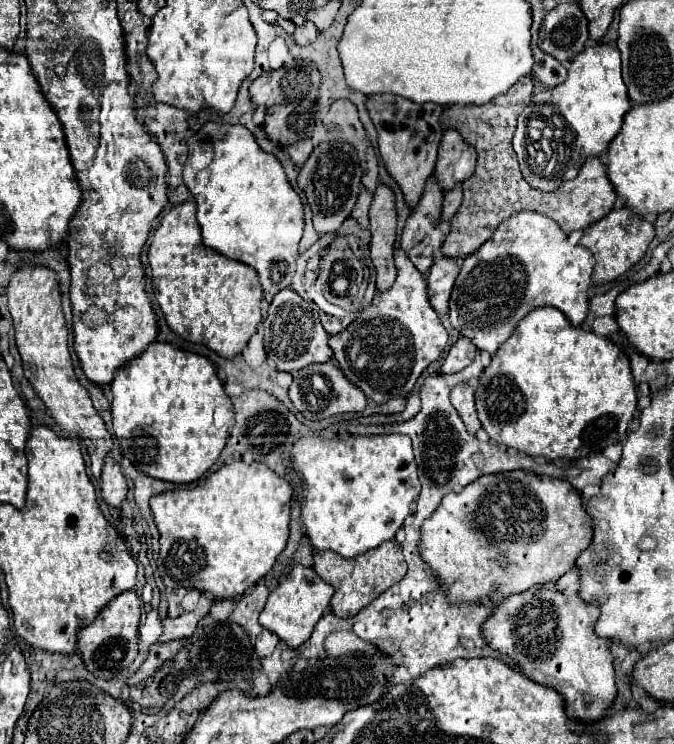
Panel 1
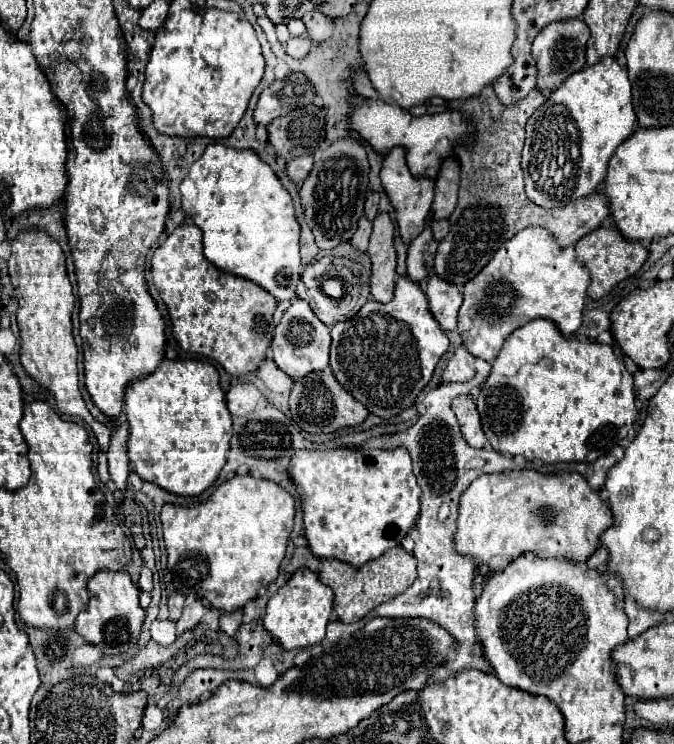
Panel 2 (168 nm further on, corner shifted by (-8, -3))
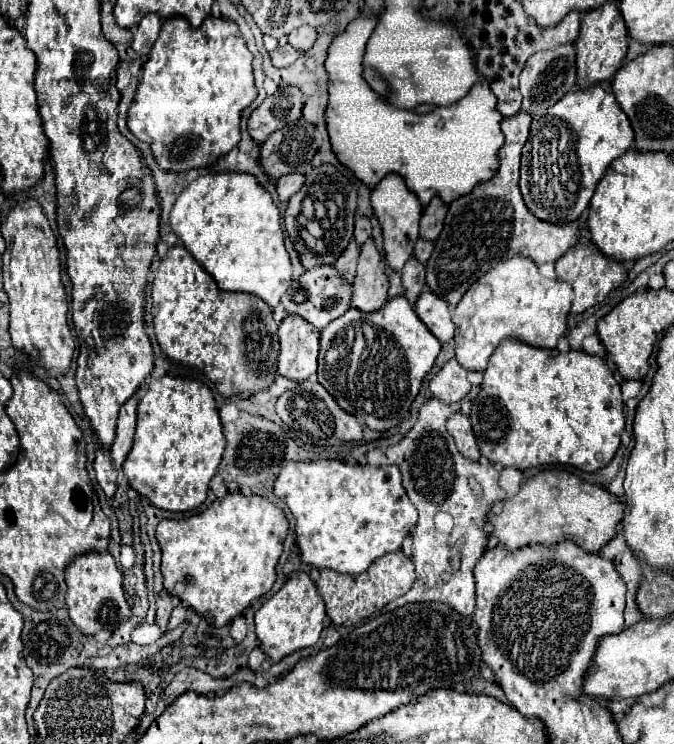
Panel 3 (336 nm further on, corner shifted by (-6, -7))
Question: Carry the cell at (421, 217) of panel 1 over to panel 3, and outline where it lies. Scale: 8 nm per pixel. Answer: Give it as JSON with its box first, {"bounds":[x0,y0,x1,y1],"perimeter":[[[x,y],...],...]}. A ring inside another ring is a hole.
{"bounds":[402,257,424,305],"perimeter":[[[414,257],[408,259],[408,263],[402,269],[402,287],[404,287],[404,295],[410,301],[410,305],[416,303],[416,299],[420,297],[420,293],[424,291],[424,265],[418,263]]]}

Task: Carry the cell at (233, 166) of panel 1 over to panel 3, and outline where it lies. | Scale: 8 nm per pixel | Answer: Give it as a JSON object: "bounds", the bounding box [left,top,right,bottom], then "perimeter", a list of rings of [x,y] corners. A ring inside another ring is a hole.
{"bounds":[170,173,292,307],"perimeter":[[[216,173],[198,177],[180,193],[180,199],[176,199],[170,211],[170,227],[178,235],[180,243],[188,247],[190,255],[212,275],[222,291],[252,293],[264,299],[270,307],[280,303],[290,285],[292,267],[284,249],[278,207],[272,203],[270,193],[258,185],[256,177],[246,173]]]}

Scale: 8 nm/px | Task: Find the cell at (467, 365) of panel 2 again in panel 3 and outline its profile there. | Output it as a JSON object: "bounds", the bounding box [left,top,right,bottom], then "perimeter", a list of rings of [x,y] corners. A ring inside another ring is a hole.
{"bounds":[430,359,470,403],"perimeter":[[[450,359],[432,379],[430,379],[430,391],[436,399],[442,403],[456,403],[466,397],[470,391],[470,381],[466,379],[466,373],[456,363],[456,359]]]}

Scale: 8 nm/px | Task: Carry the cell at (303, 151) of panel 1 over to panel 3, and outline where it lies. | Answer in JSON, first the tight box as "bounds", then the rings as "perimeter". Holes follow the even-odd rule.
{"bounds":[276,173,304,201],"perimeter":[[[292,173],[292,175],[284,175],[284,177],[280,177],[278,183],[276,183],[278,199],[280,199],[280,201],[288,201],[294,193],[300,191],[302,185],[304,185],[304,175],[296,175],[296,173]]]}

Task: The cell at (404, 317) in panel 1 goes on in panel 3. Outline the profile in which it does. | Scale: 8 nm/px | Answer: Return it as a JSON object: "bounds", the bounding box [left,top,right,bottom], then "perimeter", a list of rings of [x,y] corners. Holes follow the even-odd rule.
{"bounds":[318,297,440,431],"perimeter":[[[394,297],[376,313],[348,309],[342,317],[334,319],[320,331],[318,381],[344,411],[358,419],[360,425],[366,425],[372,431],[386,431],[408,417],[408,409],[420,391],[422,379],[432,369],[438,353],[440,341],[422,325],[408,299]]]}

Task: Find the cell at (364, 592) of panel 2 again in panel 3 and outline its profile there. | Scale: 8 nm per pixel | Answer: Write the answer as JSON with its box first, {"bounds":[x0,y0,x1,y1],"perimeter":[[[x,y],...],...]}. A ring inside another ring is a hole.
{"bounds":[316,553,414,625],"perimeter":[[[388,553],[380,559],[376,559],[364,573],[352,577],[352,575],[342,575],[332,569],[322,569],[320,579],[316,581],[316,589],[320,597],[326,603],[326,615],[334,625],[356,625],[376,611],[380,611],[384,605],[388,605],[392,599],[404,595],[412,583],[414,583],[414,565],[410,559],[402,553]]]}

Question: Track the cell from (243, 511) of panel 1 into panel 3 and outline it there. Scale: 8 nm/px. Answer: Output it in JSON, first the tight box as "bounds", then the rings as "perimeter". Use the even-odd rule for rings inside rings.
{"bounds":[156,493,288,627],"perimeter":[[[228,493],[216,499],[206,511],[184,519],[166,519],[156,527],[156,539],[162,549],[162,577],[164,589],[188,603],[212,627],[228,625],[240,615],[254,599],[268,593],[276,581],[276,563],[282,553],[282,543],[288,533],[288,521],[280,507],[262,497],[244,497],[242,493]]]}

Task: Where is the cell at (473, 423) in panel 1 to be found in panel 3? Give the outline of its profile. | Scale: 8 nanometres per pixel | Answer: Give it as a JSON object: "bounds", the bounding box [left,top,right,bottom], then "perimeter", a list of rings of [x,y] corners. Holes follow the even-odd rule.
{"bounds":[446,411,480,461],"perimeter":[[[460,411],[450,415],[446,421],[446,429],[452,435],[458,451],[464,455],[464,459],[468,461],[478,461],[480,453],[476,447],[476,439],[472,435],[472,427],[470,427],[470,419],[466,415],[462,415]]]}

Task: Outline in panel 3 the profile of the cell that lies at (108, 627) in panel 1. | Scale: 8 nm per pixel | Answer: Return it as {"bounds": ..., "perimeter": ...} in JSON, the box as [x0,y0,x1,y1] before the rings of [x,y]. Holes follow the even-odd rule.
{"bounds":[64,551,130,635],"perimeter":[[[88,551],[74,557],[72,563],[66,565],[64,577],[66,577],[66,587],[68,587],[66,605],[68,605],[74,625],[82,633],[96,635],[102,629],[114,631],[120,623],[128,619],[130,605],[122,589],[122,573],[108,551]]]}

